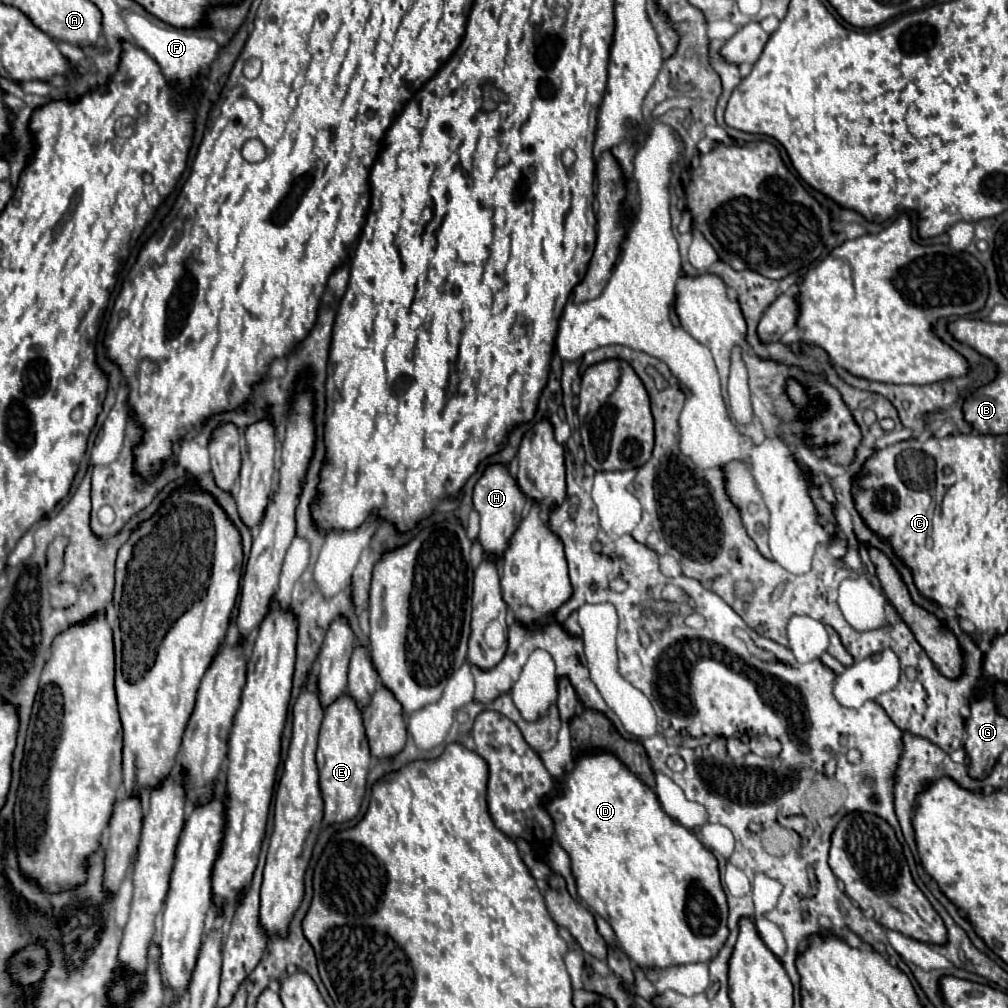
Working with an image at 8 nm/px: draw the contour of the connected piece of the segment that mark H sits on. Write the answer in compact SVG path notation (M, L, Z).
M490 464L478 478L474 486L474 508L480 514L480 534L478 540L482 544L484 554L500 560L502 550L508 546L508 540L512 532L516 530L518 522L522 520L522 510L526 506L528 498L518 486L516 478L510 474L510 468L506 464Z

